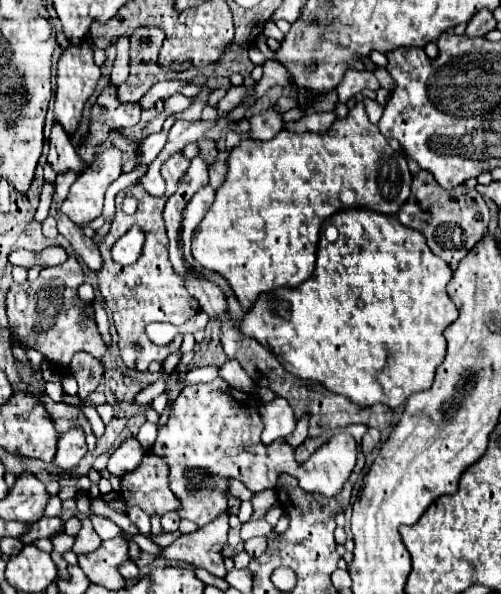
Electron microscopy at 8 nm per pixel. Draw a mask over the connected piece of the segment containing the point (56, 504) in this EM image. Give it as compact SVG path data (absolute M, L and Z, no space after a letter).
M50 495L47 506L44 512L45 517L61 517L62 516L62 501L58 495Z

